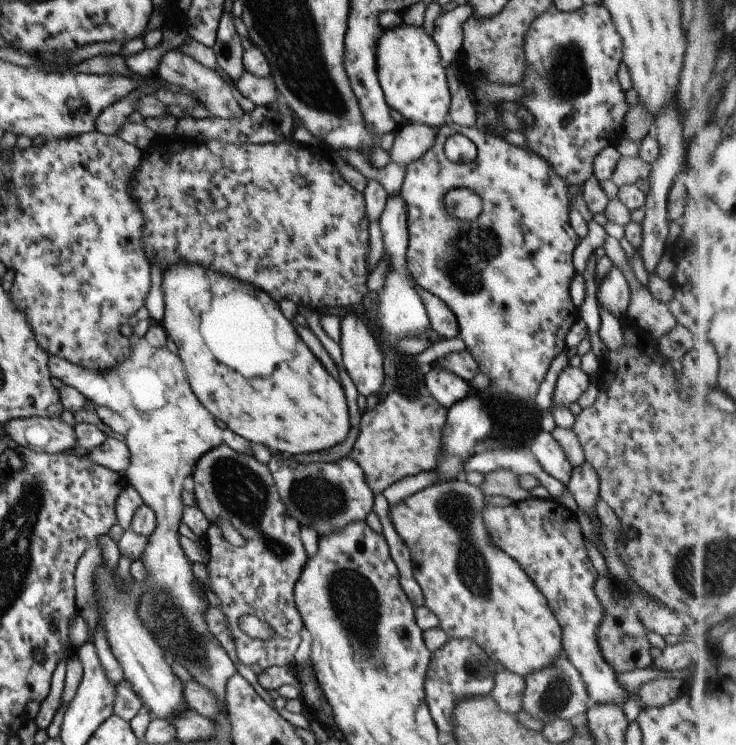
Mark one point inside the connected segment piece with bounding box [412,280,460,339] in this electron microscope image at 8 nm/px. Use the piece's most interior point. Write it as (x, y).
(443, 321)

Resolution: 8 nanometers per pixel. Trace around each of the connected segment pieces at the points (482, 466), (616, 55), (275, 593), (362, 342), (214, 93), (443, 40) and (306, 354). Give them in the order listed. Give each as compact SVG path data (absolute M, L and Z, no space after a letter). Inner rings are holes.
M495 446L488 450L481 448L472 458L466 460L462 476L468 472L486 474L494 470L512 470L514 474L532 474L540 485L549 491L554 500L563 495L567 489L560 480L550 476L531 453L530 449L497 449Z
M553 4L528 26L522 48L526 70L518 85L524 88L525 95L518 101L520 106L516 115L523 123L519 131L526 139L526 147L544 158L569 187L573 184L583 186L594 174L596 156L610 144L600 140L608 140L610 132L622 124L622 118L630 108L626 102L626 92L618 82L623 42L610 11L604 5L585 4L580 10L560 12Z
M220 444L213 450L208 450L196 463L192 478L194 480L194 496L196 503L204 516L210 521L206 531L204 542L209 561L206 565L210 576L210 590L220 600L220 610L224 612L227 620L227 632L232 634L236 654L244 666L258 664L263 669L269 666L293 666L295 665L294 652L300 644L300 630L303 627L303 619L296 608L294 600L294 587L307 561L306 550L300 533L300 522L288 514L288 510L276 490L276 482L271 470L266 464L258 462L254 454L242 454L232 450L228 444ZM218 518L228 518L232 526L240 532L244 538L244 546L232 546L224 540L220 528L216 526ZM254 614L262 622L268 622L274 628L274 636L270 640L258 640L250 638L240 630L240 616Z
M356 314L346 315L340 320L340 348L342 350L342 362L346 367L352 382L354 382L359 394L372 396L378 393L384 382L384 356L380 349L381 342L370 329L366 321Z
M178 49L170 50L162 56L162 60L158 64L157 76L162 78L166 85L176 84L176 86L184 88L186 94L195 97L197 102L204 106L211 115L228 120L229 118L240 118L244 114L243 108L236 100L236 91L232 83L227 83L221 76L218 76L214 69L198 64L196 60L182 54Z
M458 5L448 13L441 13L433 26L432 40L438 47L444 64L450 65L458 59L463 45L462 26L474 14L470 6Z
M180 264L170 270L166 268L162 274L164 316L160 324L178 348L177 355L186 366L188 382L196 398L223 426L250 442L268 446L271 452L308 454L342 444L350 432L344 389L296 335L294 324L286 319L278 303L272 302L264 308L270 318L276 320L278 346L286 348L284 354L288 354L288 360L278 364L270 376L252 380L246 380L220 362L216 364L216 358L200 336L200 314L210 306L210 288L216 286L216 282L218 274L212 274L212 270L202 266Z

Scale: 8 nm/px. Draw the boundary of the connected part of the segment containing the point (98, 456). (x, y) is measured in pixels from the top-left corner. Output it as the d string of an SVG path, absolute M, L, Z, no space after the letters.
M107 437L104 444L100 444L98 448L88 450L86 456L83 457L114 472L122 473L130 464L130 453L127 450L125 441L110 437Z

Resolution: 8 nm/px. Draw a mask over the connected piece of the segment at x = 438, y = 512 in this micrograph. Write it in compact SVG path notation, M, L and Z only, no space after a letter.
M461 477L450 482L438 481L415 492L404 502L389 506L389 517L398 536L410 546L410 550L432 548L432 552L416 550L413 576L422 588L424 605L434 612L439 627L450 639L470 638L484 648L493 664L500 662L510 672L525 677L550 666L564 653L562 628L554 618L548 601L520 564L504 550L500 550L488 536L482 518L482 510L488 501L480 486L474 486Z

